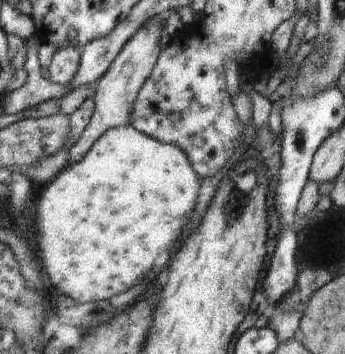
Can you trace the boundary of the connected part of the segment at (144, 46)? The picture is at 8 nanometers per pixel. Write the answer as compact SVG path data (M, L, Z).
M162 17L144 23L117 56L110 70L99 80L95 88L96 108L92 122L87 126L81 139L69 150L70 165L84 159L106 132L132 124L133 108L136 107L138 95L149 82L164 52L160 46L162 32L164 32Z

